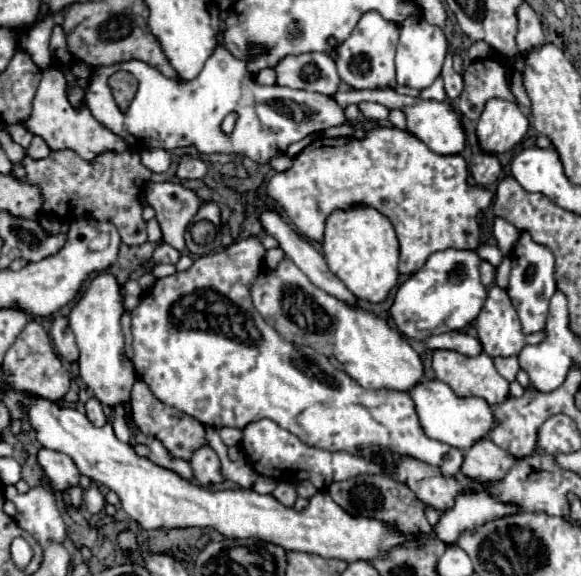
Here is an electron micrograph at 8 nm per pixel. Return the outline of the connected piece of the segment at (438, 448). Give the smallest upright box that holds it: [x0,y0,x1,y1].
[130,237,462,477]

